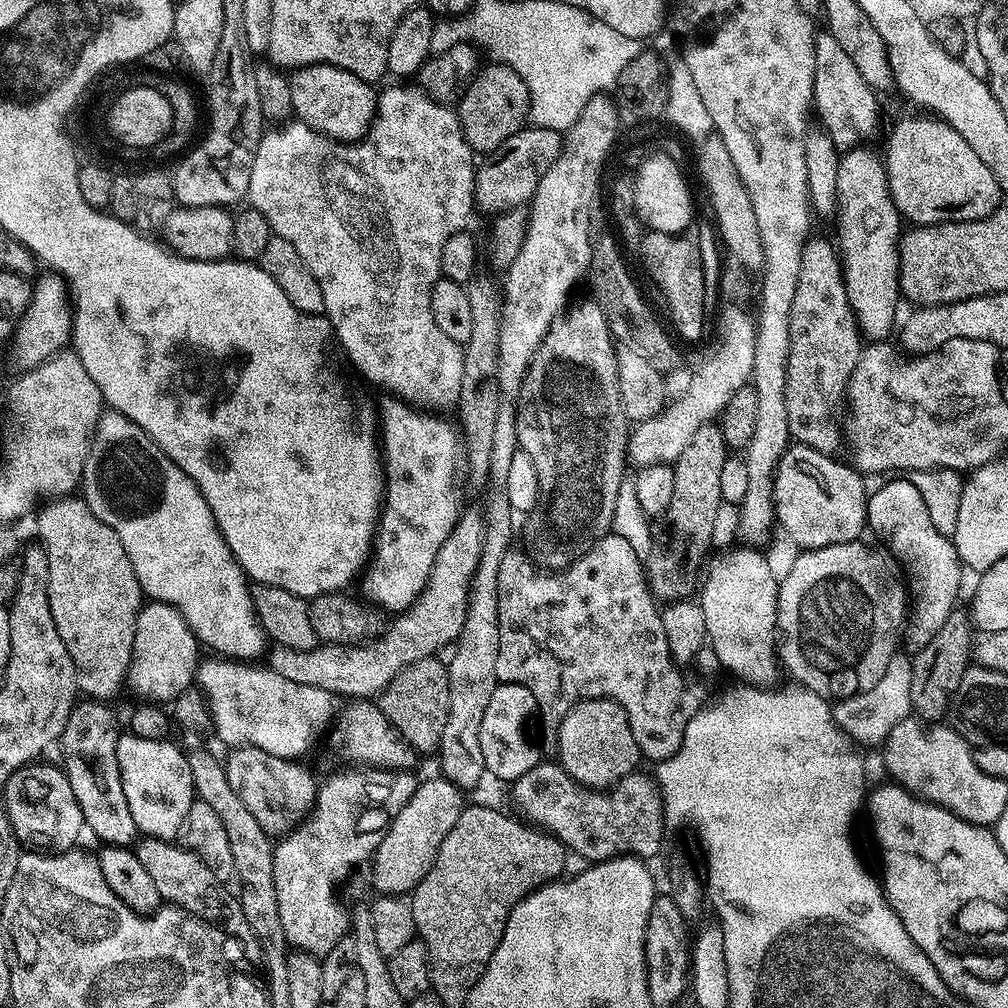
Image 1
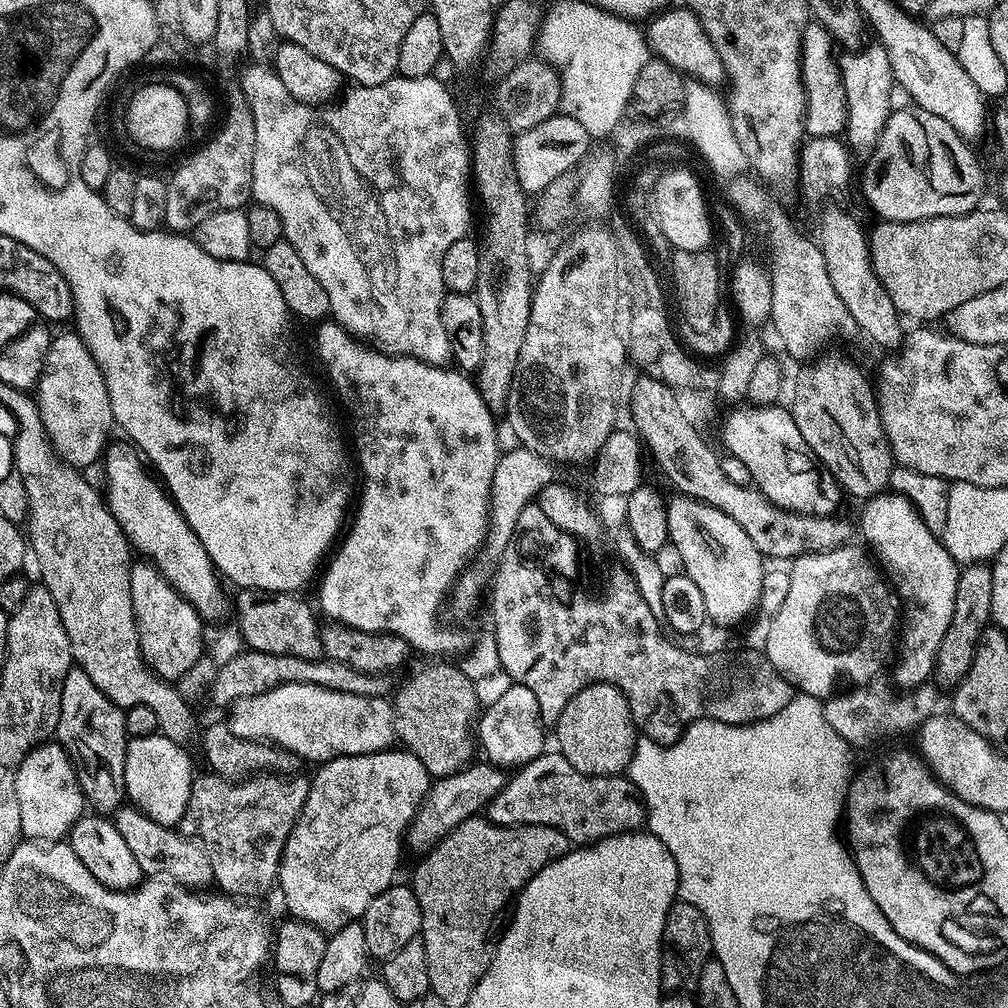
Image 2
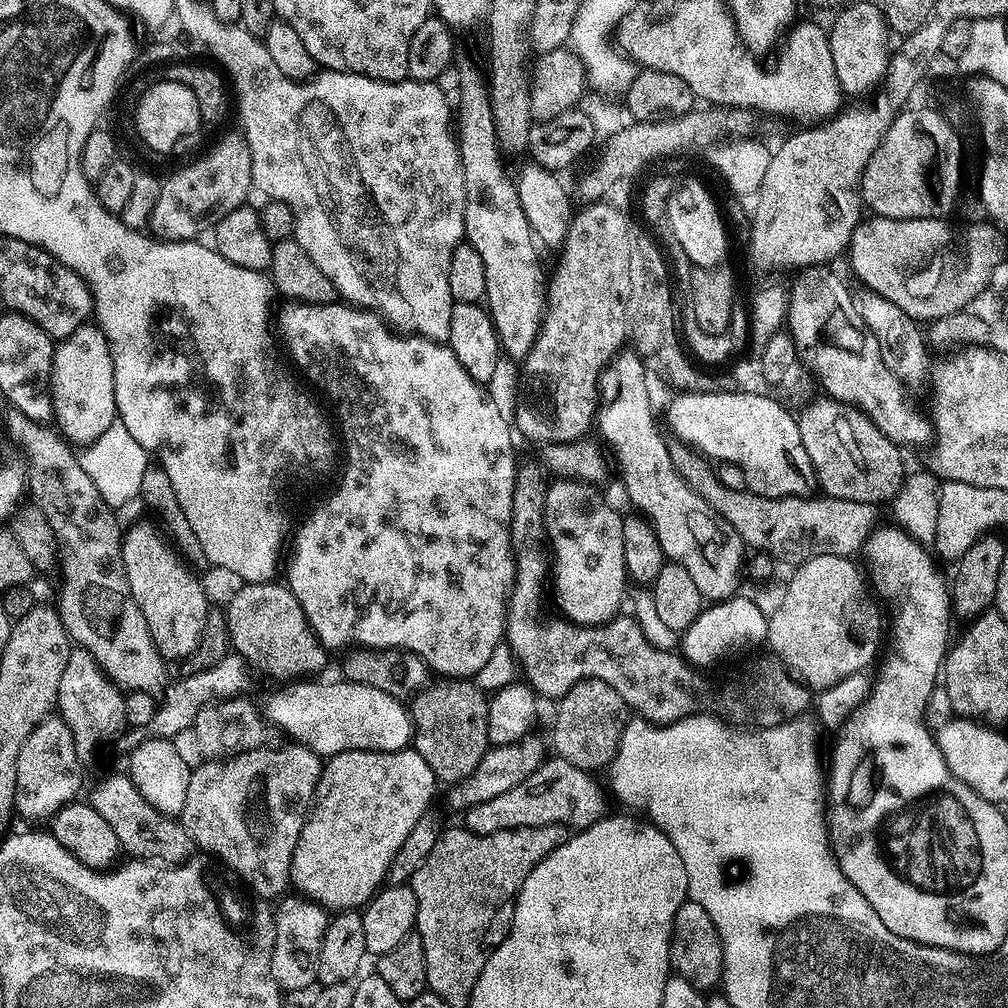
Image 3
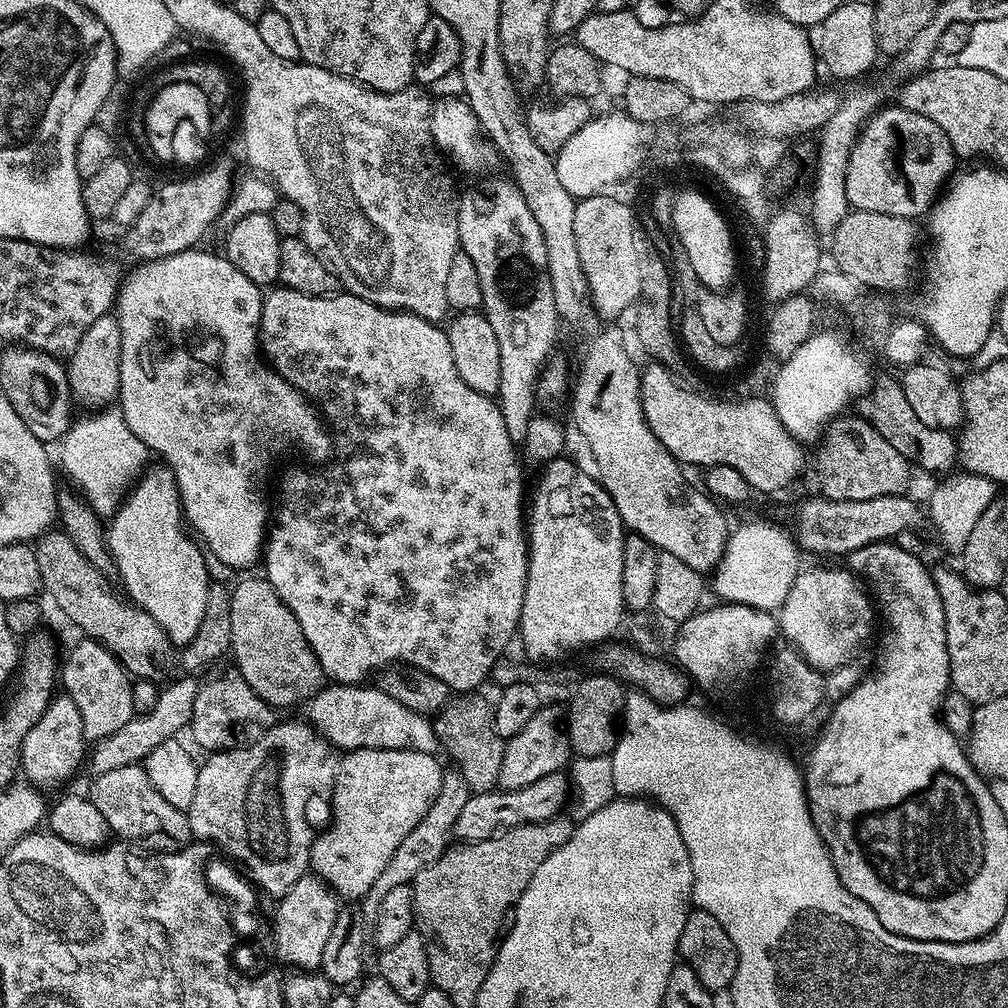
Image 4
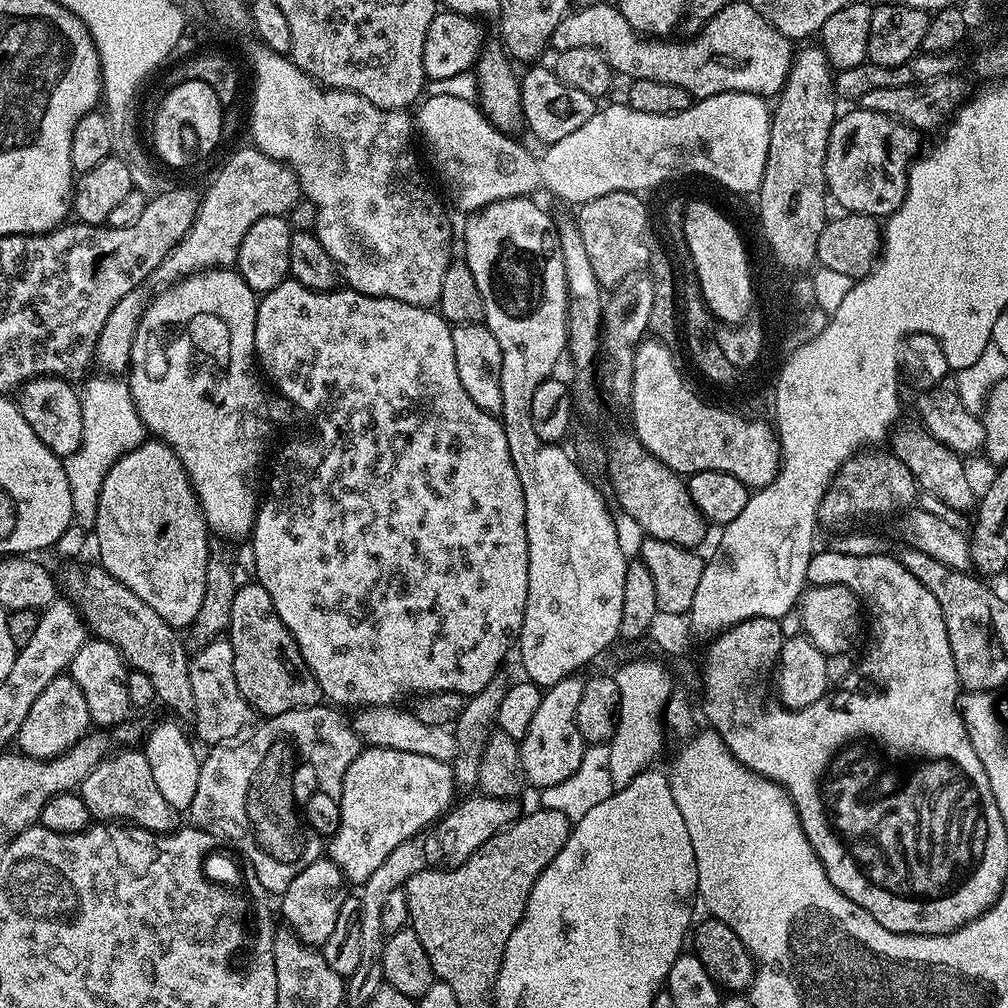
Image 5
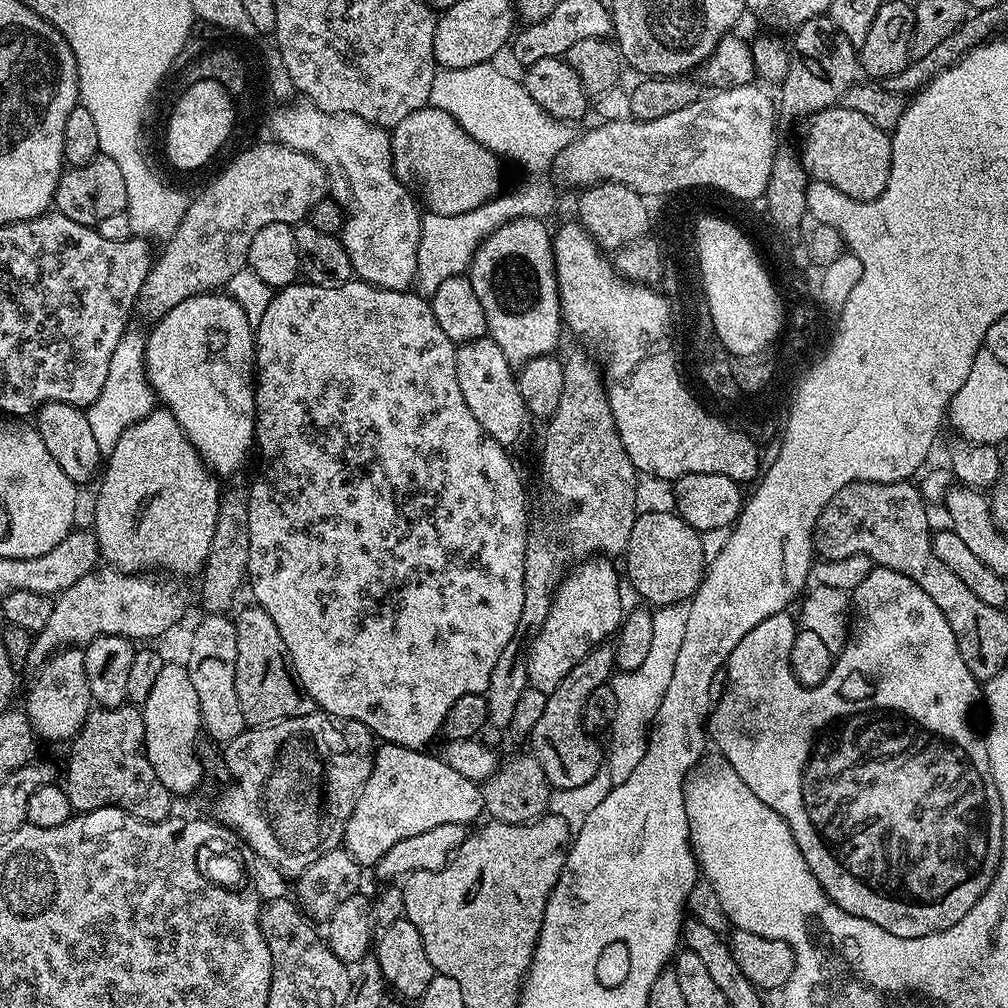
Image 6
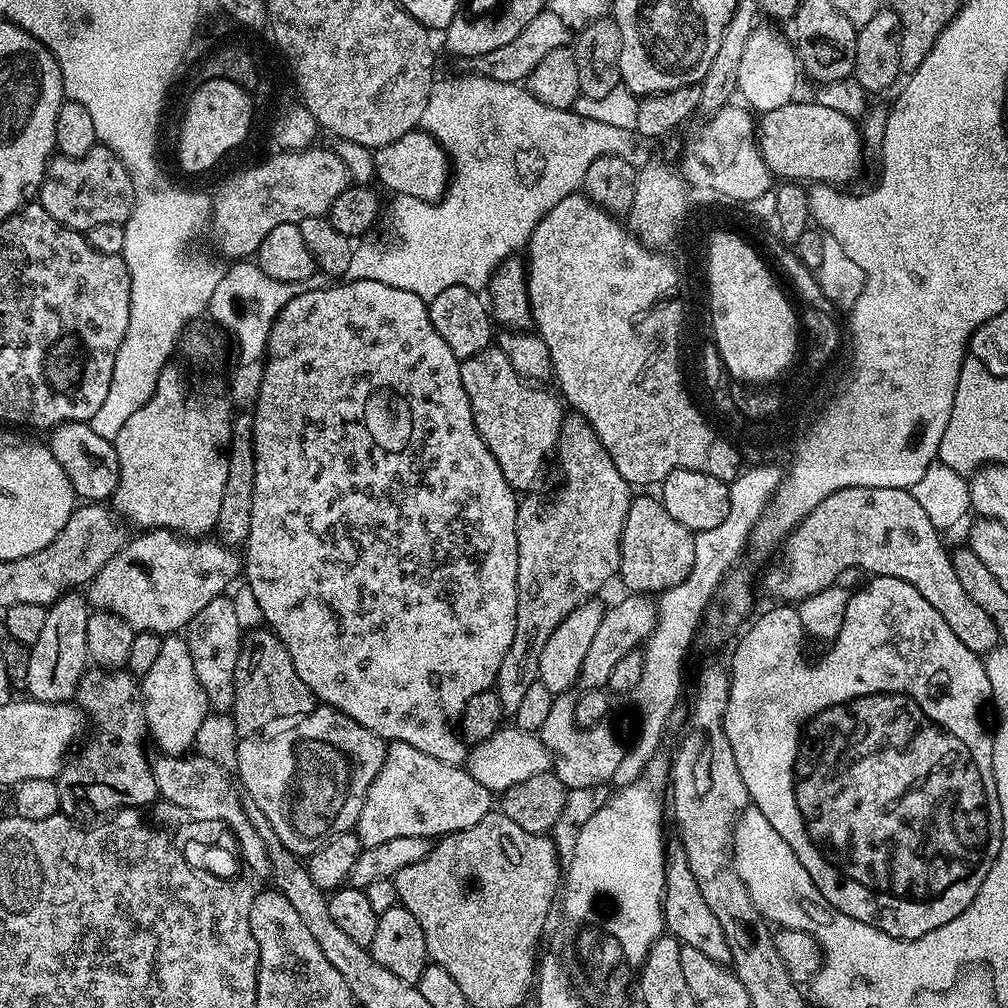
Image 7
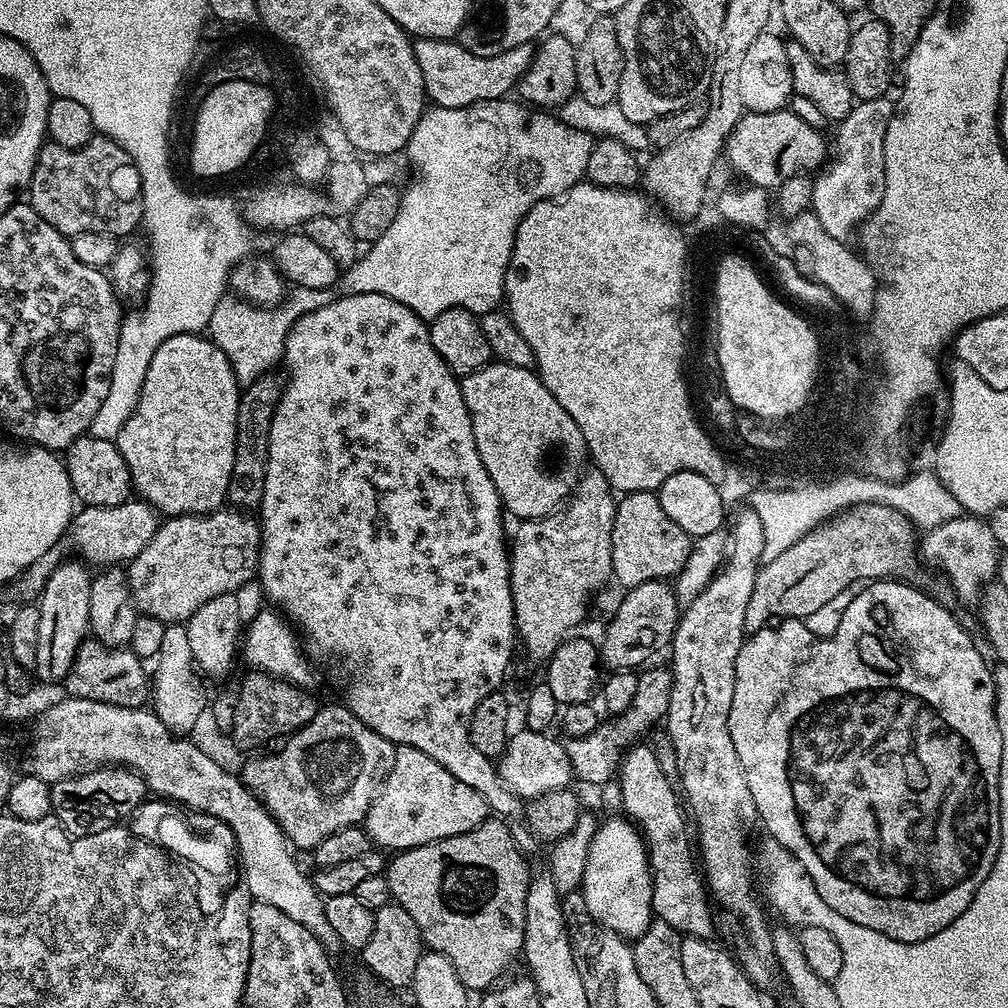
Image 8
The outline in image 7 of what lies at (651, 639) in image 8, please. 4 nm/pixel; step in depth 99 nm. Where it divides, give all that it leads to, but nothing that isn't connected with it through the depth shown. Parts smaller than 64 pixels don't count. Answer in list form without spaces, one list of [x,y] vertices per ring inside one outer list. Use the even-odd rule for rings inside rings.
[[[624,594],[624,597],[613,608],[611,606],[605,607],[602,622],[598,626],[594,638],[590,641],[590,651],[586,654],[586,662],[582,662],[582,670],[578,681],[579,687],[588,688],[584,690],[600,690],[596,688],[601,687],[603,689],[607,685],[610,674],[614,674],[616,663],[621,658],[626,658],[626,654],[637,651],[651,636],[652,631],[656,629],[657,607],[657,601],[648,594]]]

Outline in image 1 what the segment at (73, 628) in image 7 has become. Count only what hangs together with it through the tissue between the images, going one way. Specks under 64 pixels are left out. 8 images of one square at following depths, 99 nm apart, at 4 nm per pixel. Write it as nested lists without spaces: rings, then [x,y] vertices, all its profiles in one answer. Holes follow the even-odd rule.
[[[33,762],[24,765],[8,779],[8,789],[2,796],[2,802],[8,807],[8,817],[16,838],[21,845],[32,850],[51,850],[62,852],[77,847],[76,839],[86,825],[82,818],[82,810],[78,806],[78,798],[70,788],[68,775],[63,767],[45,762]]]

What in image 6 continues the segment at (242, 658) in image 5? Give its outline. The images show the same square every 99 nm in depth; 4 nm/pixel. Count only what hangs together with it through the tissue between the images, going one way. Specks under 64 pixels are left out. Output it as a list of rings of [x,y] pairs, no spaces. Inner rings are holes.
[[[259,606],[251,607],[242,609],[234,616],[238,642],[236,689],[245,725],[273,724],[275,720],[288,720],[291,716],[305,716],[317,711],[310,694],[296,679],[286,642],[282,642],[282,634],[278,634],[274,618],[270,618],[270,614]]]

